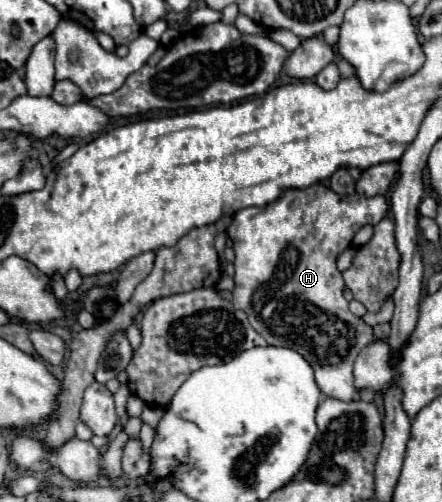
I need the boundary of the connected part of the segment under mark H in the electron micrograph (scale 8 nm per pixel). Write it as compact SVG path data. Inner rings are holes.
M312 184L304 190L288 190L276 202L266 206L242 208L234 214L234 222L228 228L232 248L236 252L236 274L232 304L240 308L252 328L270 344L296 350L314 370L316 384L322 394L344 402L360 400L362 390L354 384L354 362L362 348L380 340L372 326L360 316L354 316L344 298L344 280L336 268L336 258L352 244L354 234L370 224L376 226L388 214L388 200L384 196L366 198L362 194L340 196L324 184Z

